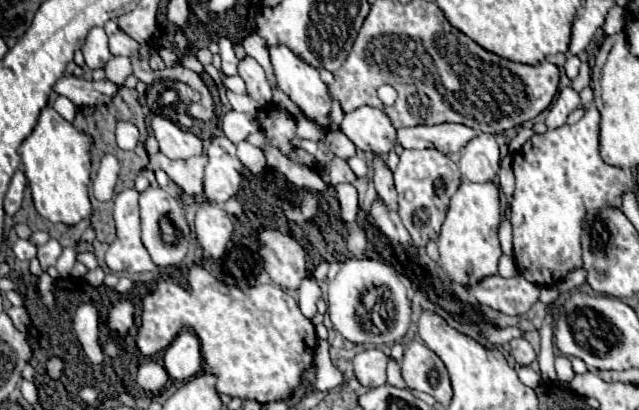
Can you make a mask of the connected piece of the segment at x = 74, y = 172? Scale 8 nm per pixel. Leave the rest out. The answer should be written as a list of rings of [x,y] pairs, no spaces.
[[[44,107],[40,119],[28,139],[18,147],[24,163],[36,211],[52,223],[74,225],[92,213],[88,199],[90,183],[90,139],[72,123],[62,119],[52,107]]]

